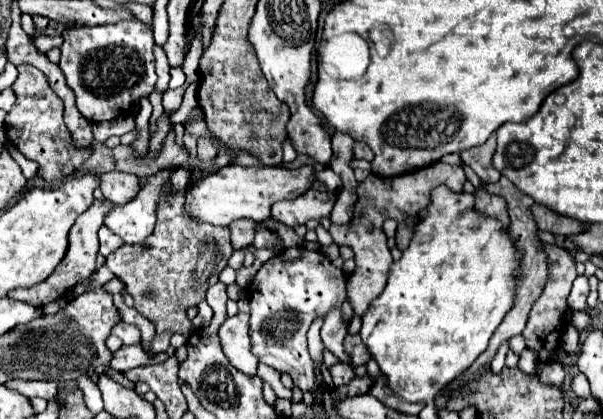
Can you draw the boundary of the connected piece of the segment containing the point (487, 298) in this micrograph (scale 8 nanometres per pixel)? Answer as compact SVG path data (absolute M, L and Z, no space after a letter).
M445 186L433 190L429 216L417 224L413 244L403 250L401 260L391 264L385 290L361 318L359 336L397 398L405 402L433 402L449 382L461 376L487 350L489 338L513 306L515 278L519 274L517 260L519 252L513 248L507 230L493 218L477 216L469 194L457 196Z

